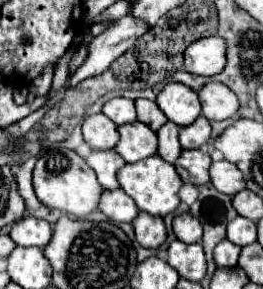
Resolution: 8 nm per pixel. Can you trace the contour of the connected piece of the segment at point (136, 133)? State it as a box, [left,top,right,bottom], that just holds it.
[115,121,157,163]

